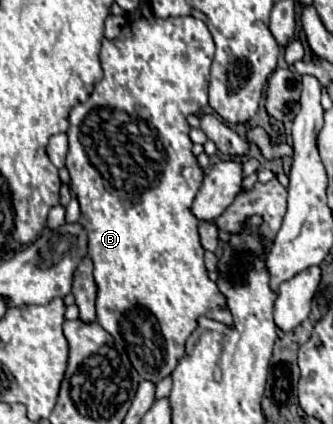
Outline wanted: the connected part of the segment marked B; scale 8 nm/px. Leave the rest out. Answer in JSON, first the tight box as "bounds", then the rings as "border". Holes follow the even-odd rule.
{"bounds":[66,17,232,383],"border":[[[140,17],[124,25],[116,39],[102,41],[100,63],[104,75],[80,109],[70,111],[70,127],[66,131],[66,169],[72,177],[70,189],[80,203],[82,215],[78,223],[88,235],[88,257],[94,263],[98,323],[124,345],[140,377],[154,383],[174,371],[178,359],[184,355],[184,343],[196,329],[196,319],[200,315],[232,325],[232,315],[226,311],[222,293],[206,275],[204,249],[198,241],[198,219],[190,213],[204,173],[192,155],[190,125],[186,117],[196,115],[208,105],[212,59],[214,41],[200,19]],[[186,167],[190,167],[190,173],[182,173]]]}

